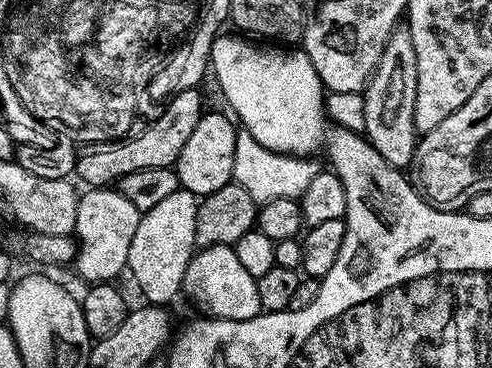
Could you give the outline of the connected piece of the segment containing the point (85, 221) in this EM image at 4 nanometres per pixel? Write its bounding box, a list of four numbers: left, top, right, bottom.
[75,187,142,284]

